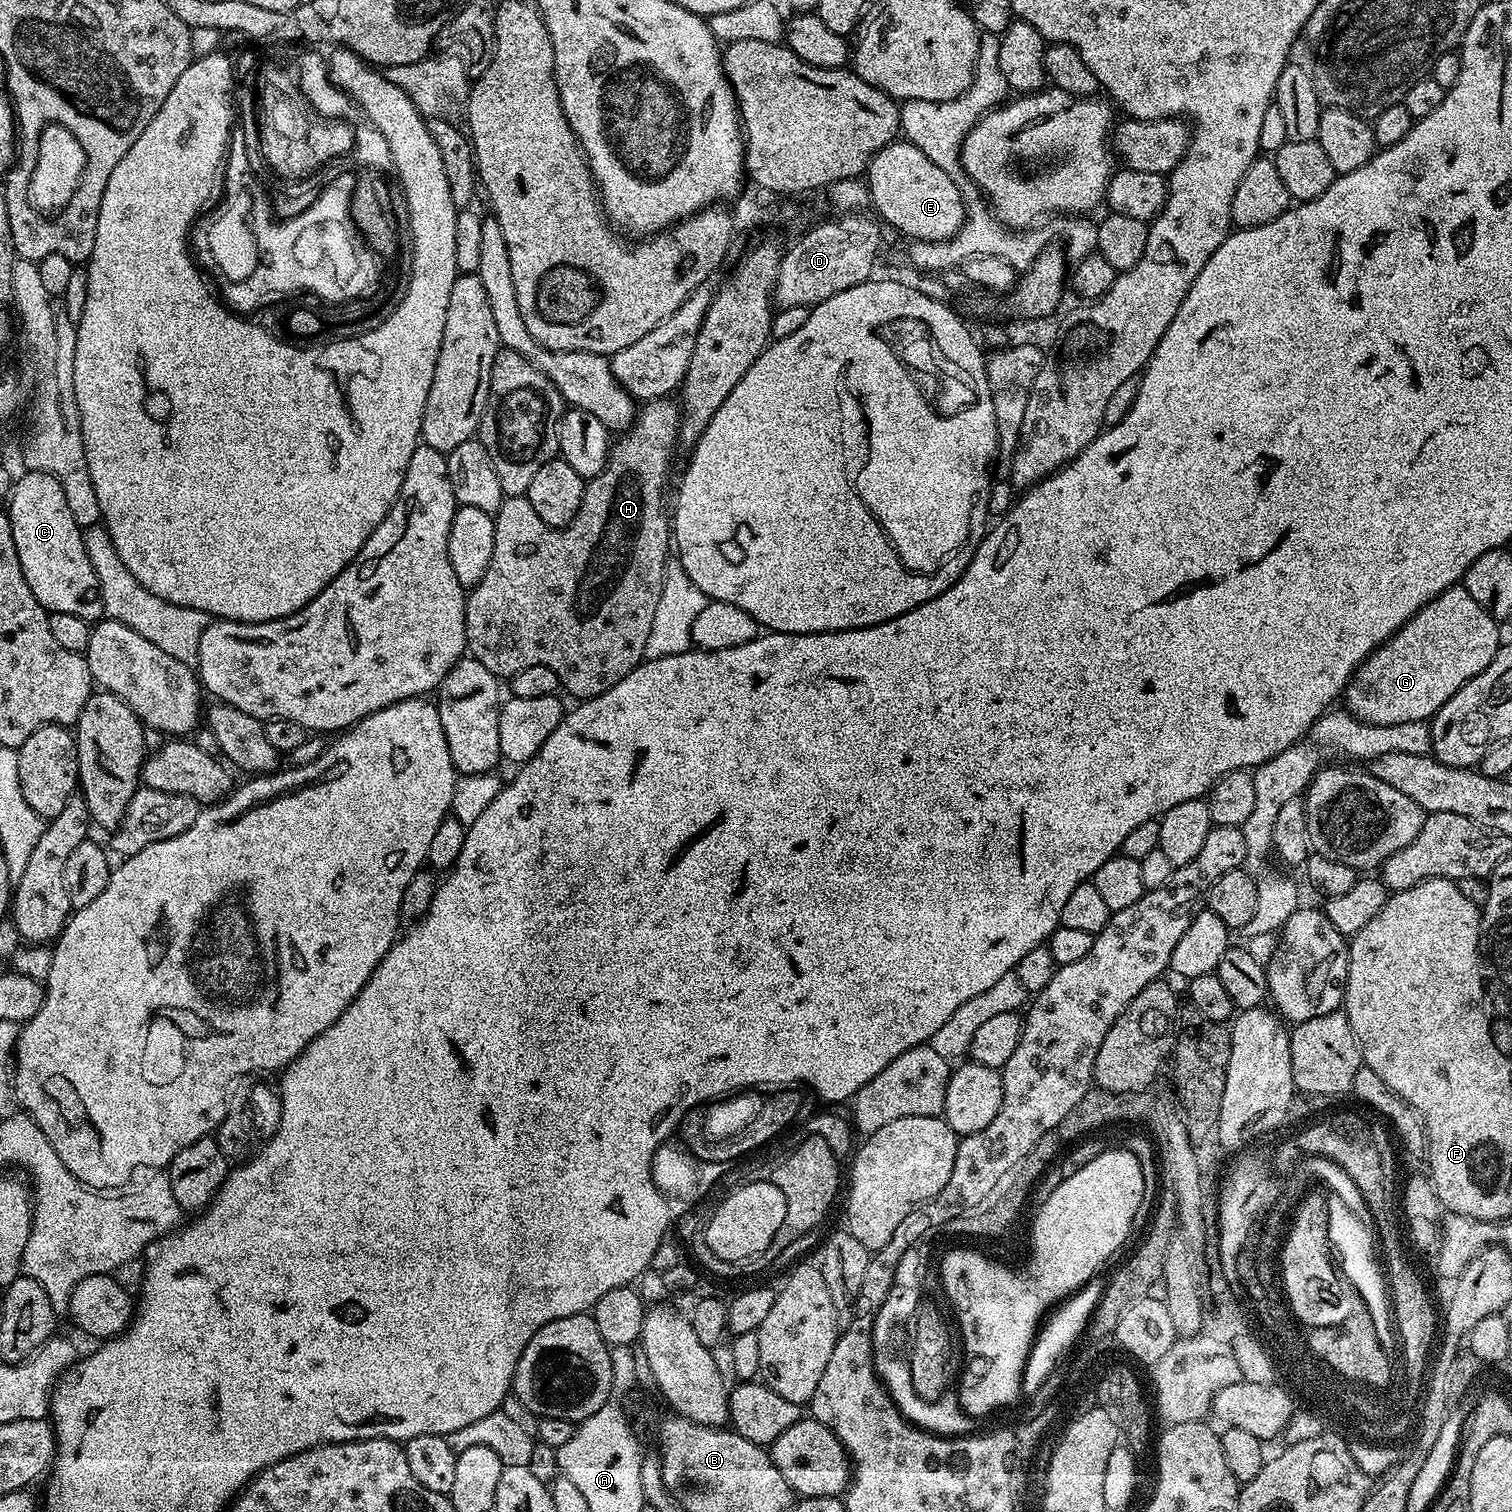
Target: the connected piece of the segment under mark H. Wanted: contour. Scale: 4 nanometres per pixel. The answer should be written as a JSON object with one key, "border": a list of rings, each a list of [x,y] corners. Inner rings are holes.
{"border":[[[661,398],[641,403],[636,413],[636,421],[615,437],[604,469],[585,483],[580,513],[565,528],[552,528],[546,522],[542,522],[534,506],[530,506],[527,495],[503,497],[500,508],[494,513],[496,529],[490,566],[486,574],[482,574],[482,582],[470,589],[464,602],[466,648],[471,659],[482,662],[482,666],[486,666],[486,670],[490,670],[497,678],[511,678],[518,674],[518,670],[526,670],[526,666],[550,666],[550,670],[558,674],[561,689],[576,696],[577,701],[589,700],[610,690],[610,686],[618,686],[618,682],[622,682],[622,678],[626,678],[630,670],[642,663],[646,638],[650,638],[650,626],[654,626],[654,610],[658,610],[658,598],[662,598],[664,571],[670,563],[670,516],[667,511],[664,513],[664,487],[668,484],[672,451],[678,448],[680,417],[680,405],[675,399]]]}

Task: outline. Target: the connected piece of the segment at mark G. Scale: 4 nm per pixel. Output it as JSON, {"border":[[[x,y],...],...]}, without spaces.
{"border":[[[1463,586],[1446,589],[1442,594],[1438,594],[1438,598],[1422,606],[1418,614],[1411,616],[1388,641],[1375,648],[1357,666],[1350,682],[1344,687],[1343,707],[1358,717],[1363,724],[1431,721],[1436,711],[1446,702],[1450,702],[1450,698],[1454,698],[1454,694],[1458,694],[1458,690],[1462,690],[1462,686],[1466,686],[1470,678],[1482,674],[1482,670],[1490,666],[1502,643],[1500,628],[1498,621],[1486,609],[1478,606],[1478,602],[1470,598]]]}

